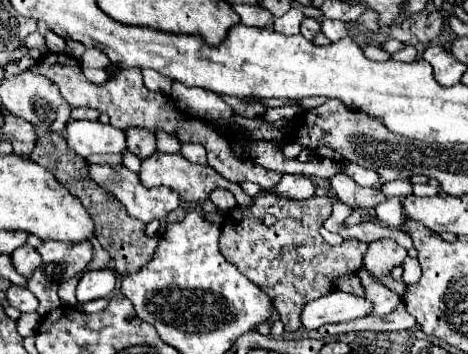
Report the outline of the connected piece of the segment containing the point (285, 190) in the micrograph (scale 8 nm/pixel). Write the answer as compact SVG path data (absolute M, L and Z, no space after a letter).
M283 174L277 188L273 188L271 192L293 198L293 200L307 200L307 198L315 196L315 190L317 190L317 184L309 176L305 176L305 174Z

